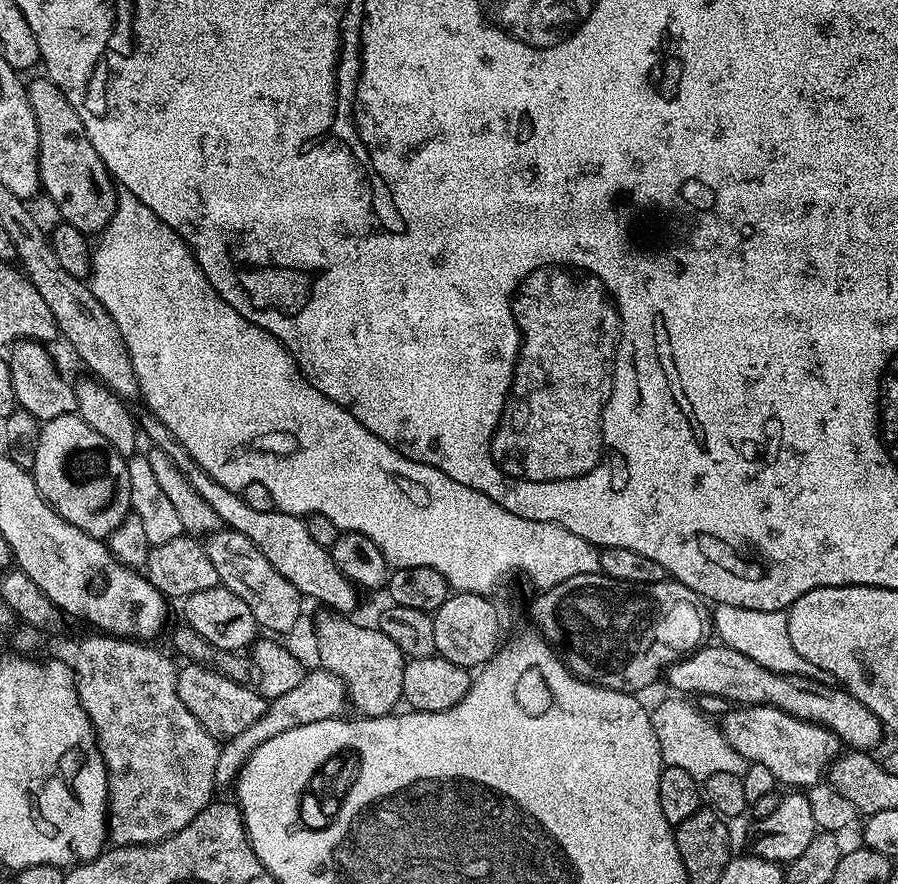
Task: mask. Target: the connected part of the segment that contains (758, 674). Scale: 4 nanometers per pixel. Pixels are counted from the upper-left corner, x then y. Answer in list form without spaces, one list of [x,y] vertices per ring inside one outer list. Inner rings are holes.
[[[701,646],[697,652],[691,652],[666,669],[666,680],[668,676],[669,686],[676,691],[673,693],[687,694],[692,698],[702,694],[718,694],[718,698],[726,698],[736,706],[771,704],[794,718],[829,728],[840,739],[841,745],[852,750],[872,750],[879,742],[882,733],[880,720],[848,692],[836,686],[827,688],[824,682],[807,680],[805,676],[771,672],[733,648],[708,647]]]

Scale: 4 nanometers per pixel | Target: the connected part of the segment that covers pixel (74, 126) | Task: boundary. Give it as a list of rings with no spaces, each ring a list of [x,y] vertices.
[[[47,78],[27,81],[26,95],[38,130],[36,166],[40,171],[43,195],[52,199],[53,206],[60,211],[59,219],[63,223],[74,226],[85,234],[103,232],[116,209],[118,192],[104,163],[90,146],[78,114],[70,106],[60,87]]]

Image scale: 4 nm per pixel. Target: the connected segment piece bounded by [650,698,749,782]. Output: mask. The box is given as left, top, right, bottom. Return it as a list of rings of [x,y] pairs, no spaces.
[[[684,698],[672,699],[676,700],[664,700],[650,712],[654,734],[658,734],[658,746],[665,765],[686,770],[686,774],[690,774],[697,782],[710,778],[710,774],[743,776],[749,761],[744,760],[742,754],[738,754],[738,750],[730,746],[730,742],[726,742],[723,731],[717,725],[715,728],[712,725],[715,723],[705,716],[695,703]]]

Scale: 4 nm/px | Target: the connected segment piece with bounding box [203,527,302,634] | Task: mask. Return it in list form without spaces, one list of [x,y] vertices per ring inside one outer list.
[[[221,527],[220,531],[209,534],[203,541],[203,546],[210,562],[214,562],[214,570],[218,570],[220,584],[238,594],[238,598],[242,598],[242,602],[250,606],[250,614],[254,614],[257,625],[263,631],[264,628],[268,631],[265,633],[288,632],[299,622],[302,603],[300,592],[290,586],[286,578],[277,574],[274,566],[266,562],[264,555],[260,553],[258,546],[254,546],[254,542],[250,542],[250,538],[230,528]]]

